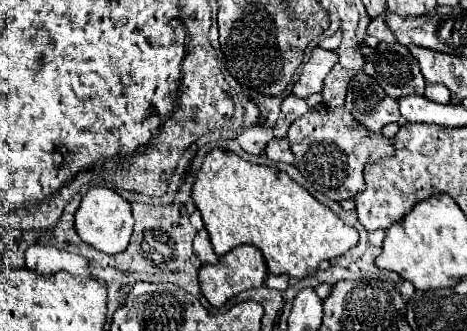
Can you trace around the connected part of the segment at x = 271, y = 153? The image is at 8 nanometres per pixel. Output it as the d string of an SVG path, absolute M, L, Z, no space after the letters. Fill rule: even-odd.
M274 139L274 141L270 141L268 147L266 147L266 155L272 161L282 161L282 163L290 163L290 165L294 163L294 155L292 155L286 139Z

